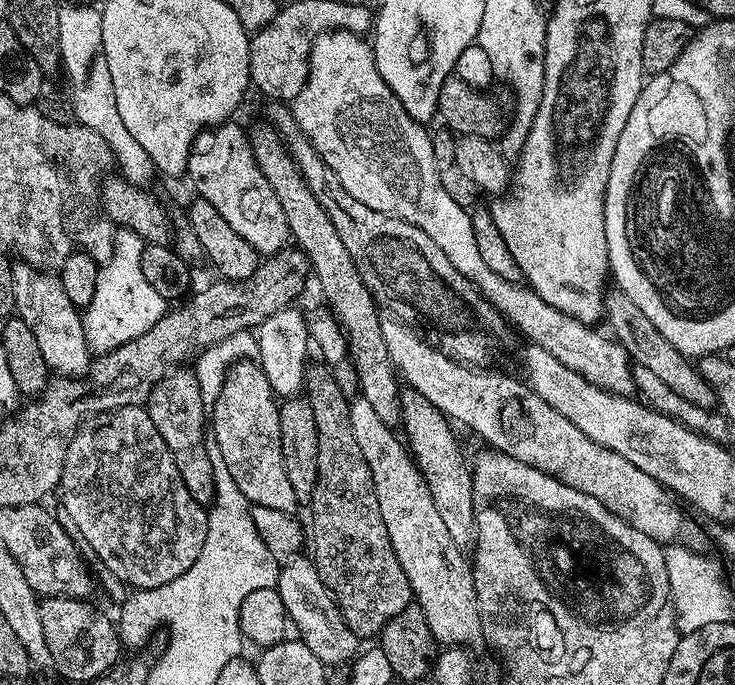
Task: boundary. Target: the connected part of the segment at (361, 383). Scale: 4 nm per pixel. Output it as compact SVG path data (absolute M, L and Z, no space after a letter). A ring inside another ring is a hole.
M267 127L256 128L250 132L256 165L262 170L266 182L270 182L284 211L291 239L294 238L300 243L299 251L306 257L311 275L312 272L316 275L316 280L320 283L329 306L332 307L331 315L344 332L347 340L347 359L355 375L359 395L364 396L366 402L370 402L370 407L378 414L378 418L382 418L382 422L391 426L399 425L401 389L398 374L386 350L386 338L382 338L382 316L381 313L376 313L378 301L360 279L354 258L350 258L350 250L342 246L342 238L338 230L334 230L334 222L330 222L326 210L322 210L318 198L314 198L310 186L306 186L298 166L292 161L283 136L275 127Z

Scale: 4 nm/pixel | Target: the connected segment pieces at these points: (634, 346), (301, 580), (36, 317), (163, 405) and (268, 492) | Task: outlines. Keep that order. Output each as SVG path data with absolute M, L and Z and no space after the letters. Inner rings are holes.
M621 288L609 289L605 293L603 313L606 315L606 320L608 316L613 337L627 350L629 357L639 367L653 371L674 393L681 394L682 398L693 402L696 406L713 409L718 402L716 392L706 383L699 369L687 357L681 355L672 343L662 337L650 318L642 313L635 297L632 298L630 295L632 294Z
M297 554L291 560L283 561L275 590L282 598L282 606L286 606L295 635L325 666L347 664L357 655L358 637L350 630L350 626L346 626L336 599L328 593L322 578L318 578L318 570L307 555Z
M16 262L12 265L12 277L14 278L14 302L16 303L15 315L30 326L30 331L34 334L39 349L42 350L42 358L46 360L46 366L60 378L83 377L90 367L90 355L88 356L90 336L84 331L84 321L78 307L70 302L70 298L63 290L59 275L48 270L32 268L23 262Z
M173 370L153 384L146 407L150 422L158 426L158 434L162 434L162 442L166 442L174 458L174 466L178 466L178 474L182 474L182 482L186 482L186 490L190 490L197 503L208 506L216 499L216 483L210 455L210 436L206 431L206 401L200 392L199 375L195 371L184 371L188 370Z
M236 362L227 369L224 377L224 384L220 388L214 403L210 408L210 436L214 441L215 451L222 458L222 462L226 466L226 470L230 474L230 478L234 478L234 482L238 482L238 490L242 490L242 494L246 497L249 505L257 504L258 506L270 506L270 510L280 510L289 514L295 513L298 507L298 501L294 494L294 486L290 486L290 478L286 476L286 466L282 462L282 430L278 422L278 414L280 413L280 404L275 392L272 391L270 382L266 382L266 374L261 370L259 363L256 362Z

